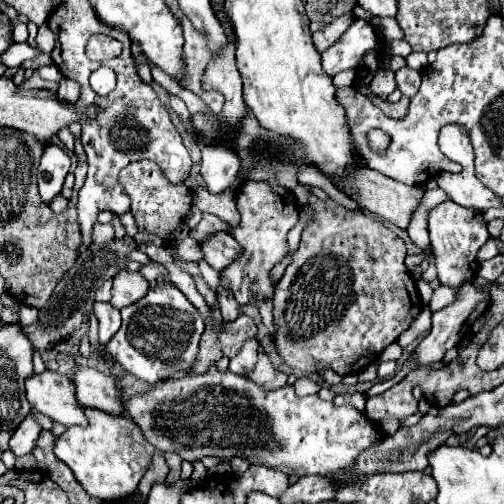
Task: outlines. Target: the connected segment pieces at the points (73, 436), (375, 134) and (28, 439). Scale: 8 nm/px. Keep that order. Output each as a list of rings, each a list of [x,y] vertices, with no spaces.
[[[86,408],[88,428],[68,428],[54,446],[54,454],[74,472],[80,486],[102,502],[114,502],[132,496],[140,478],[148,470],[154,448],[144,442],[140,428],[126,416],[108,416],[100,410]]]
[[[372,130],[372,132],[368,134],[368,140],[370,140],[370,146],[372,146],[372,148],[384,150],[384,148],[388,146],[388,136],[386,136],[384,132],[380,132],[380,130]]]
[[[26,416],[24,422],[14,430],[12,438],[10,438],[10,450],[16,454],[16,456],[24,456],[24,454],[30,454],[36,446],[36,440],[42,432],[42,426],[36,422],[34,416]]]

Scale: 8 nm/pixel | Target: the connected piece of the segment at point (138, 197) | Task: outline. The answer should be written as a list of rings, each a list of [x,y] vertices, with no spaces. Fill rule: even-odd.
[[[140,160],[140,162],[124,168],[120,172],[120,184],[132,200],[130,212],[136,218],[138,230],[154,232],[164,242],[168,242],[168,234],[174,232],[184,222],[184,218],[186,218],[186,214],[192,206],[192,200],[194,200],[194,194],[192,194],[190,188],[186,188],[184,184],[168,182],[164,178],[164,174],[160,172],[158,164],[152,162],[152,160]]]

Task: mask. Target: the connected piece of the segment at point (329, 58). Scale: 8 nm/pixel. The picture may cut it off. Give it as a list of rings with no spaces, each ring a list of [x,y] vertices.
[[[355,18],[352,26],[342,34],[342,38],[322,52],[322,66],[328,76],[334,76],[348,68],[360,68],[364,54],[378,50],[382,54],[382,40],[378,38],[374,26],[368,21]]]

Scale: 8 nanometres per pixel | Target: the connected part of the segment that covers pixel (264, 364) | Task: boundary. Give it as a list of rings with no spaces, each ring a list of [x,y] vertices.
[[[262,346],[258,348],[258,360],[256,360],[254,370],[250,370],[246,376],[248,376],[250,380],[254,380],[256,384],[260,384],[262,388],[268,388],[268,390],[286,386],[286,380],[288,380],[288,376],[286,376],[284,372],[278,372],[278,370],[272,366],[272,362],[270,362],[270,358],[266,356],[266,352],[262,350]]]

